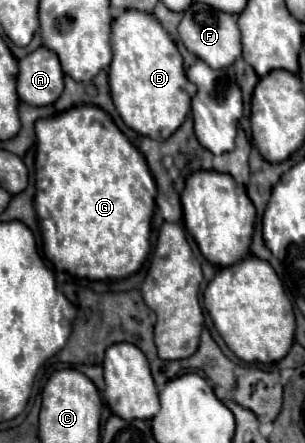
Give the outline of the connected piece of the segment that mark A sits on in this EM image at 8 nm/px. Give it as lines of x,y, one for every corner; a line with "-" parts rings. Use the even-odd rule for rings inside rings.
38,47
18,61
18,97
28,105
52,105
64,89
58,55

